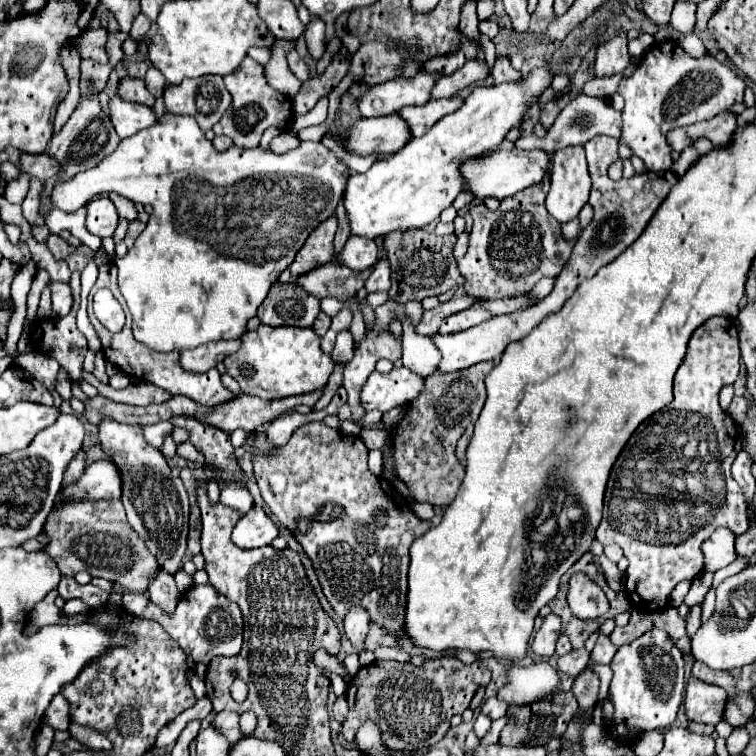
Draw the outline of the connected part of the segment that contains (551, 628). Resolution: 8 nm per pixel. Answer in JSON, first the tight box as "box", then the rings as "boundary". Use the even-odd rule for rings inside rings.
{"box":[531,613,561,657],"boundary":[[[549,613],[543,619],[543,623],[533,639],[531,651],[539,657],[551,657],[555,653],[555,641],[557,641],[559,633],[561,633],[561,617],[555,613]]]}

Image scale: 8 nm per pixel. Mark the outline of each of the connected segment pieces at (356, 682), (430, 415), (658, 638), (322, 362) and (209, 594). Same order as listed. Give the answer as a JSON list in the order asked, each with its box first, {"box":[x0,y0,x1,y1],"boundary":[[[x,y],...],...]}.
[{"box":[343,657,491,753],"boundary":[[[439,657],[425,659],[419,667],[397,661],[375,661],[361,667],[359,673],[347,683],[345,695],[349,699],[349,715],[343,721],[343,735],[353,743],[357,727],[361,727],[365,719],[373,719],[381,727],[385,745],[391,751],[425,753],[431,745],[429,741],[437,743],[445,737],[449,719],[455,713],[463,713],[469,707],[477,687],[487,685],[489,679],[491,671],[483,661],[465,665],[459,659]]]},{"box":[393,361,493,505],"boundary":[[[493,361],[477,363],[465,371],[441,375],[435,371],[425,379],[425,387],[419,397],[407,405],[407,413],[393,429],[395,471],[411,491],[411,497],[419,503],[449,505],[463,479],[463,467],[455,457],[455,445],[467,425],[475,421],[485,403],[485,375],[493,369]]]},{"box":[609,627,685,741],"boundary":[[[653,627],[633,643],[619,647],[611,661],[611,669],[613,681],[609,693],[615,705],[615,727],[611,737],[627,741],[633,731],[665,729],[675,721],[685,691],[683,653],[665,631]]]},{"box":[223,325,335,401],"boundary":[[[261,325],[257,331],[243,333],[239,351],[225,357],[223,363],[227,373],[237,379],[245,395],[255,395],[269,401],[323,389],[335,367],[331,355],[321,351],[321,337],[313,331],[313,327],[269,325]]]},{"box":[123,583,243,665],"boundary":[[[209,583],[207,585],[195,585],[195,587],[187,589],[183,593],[183,597],[179,599],[179,605],[177,605],[177,609],[175,609],[173,615],[165,615],[165,611],[161,611],[161,607],[157,607],[143,593],[125,593],[123,595],[123,607],[129,613],[135,613],[139,617],[153,619],[153,621],[161,623],[163,629],[179,643],[179,647],[195,663],[209,665],[209,661],[213,657],[217,657],[217,655],[233,657],[241,649],[241,641],[243,641],[243,619],[241,619],[241,611],[239,611],[237,603],[227,601]]]}]

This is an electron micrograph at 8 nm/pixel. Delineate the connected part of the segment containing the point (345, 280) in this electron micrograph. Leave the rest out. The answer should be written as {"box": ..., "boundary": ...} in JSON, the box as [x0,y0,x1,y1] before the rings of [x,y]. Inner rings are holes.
{"box":[297,263,373,303],"boundary":[[[327,263],[327,265],[321,265],[321,267],[301,275],[297,279],[297,283],[309,295],[315,295],[317,299],[333,297],[333,299],[347,303],[363,287],[363,283],[371,275],[371,271],[373,271],[373,267],[369,267],[369,271],[351,271],[345,265]]]}

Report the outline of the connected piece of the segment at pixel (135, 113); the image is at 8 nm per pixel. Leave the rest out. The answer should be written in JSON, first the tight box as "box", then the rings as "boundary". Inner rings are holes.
{"box":[109,97,159,139],"boundary":[[[119,97],[111,99],[111,113],[109,113],[113,127],[121,139],[133,137],[137,131],[157,125],[159,119],[151,107],[141,103],[127,103]]]}

